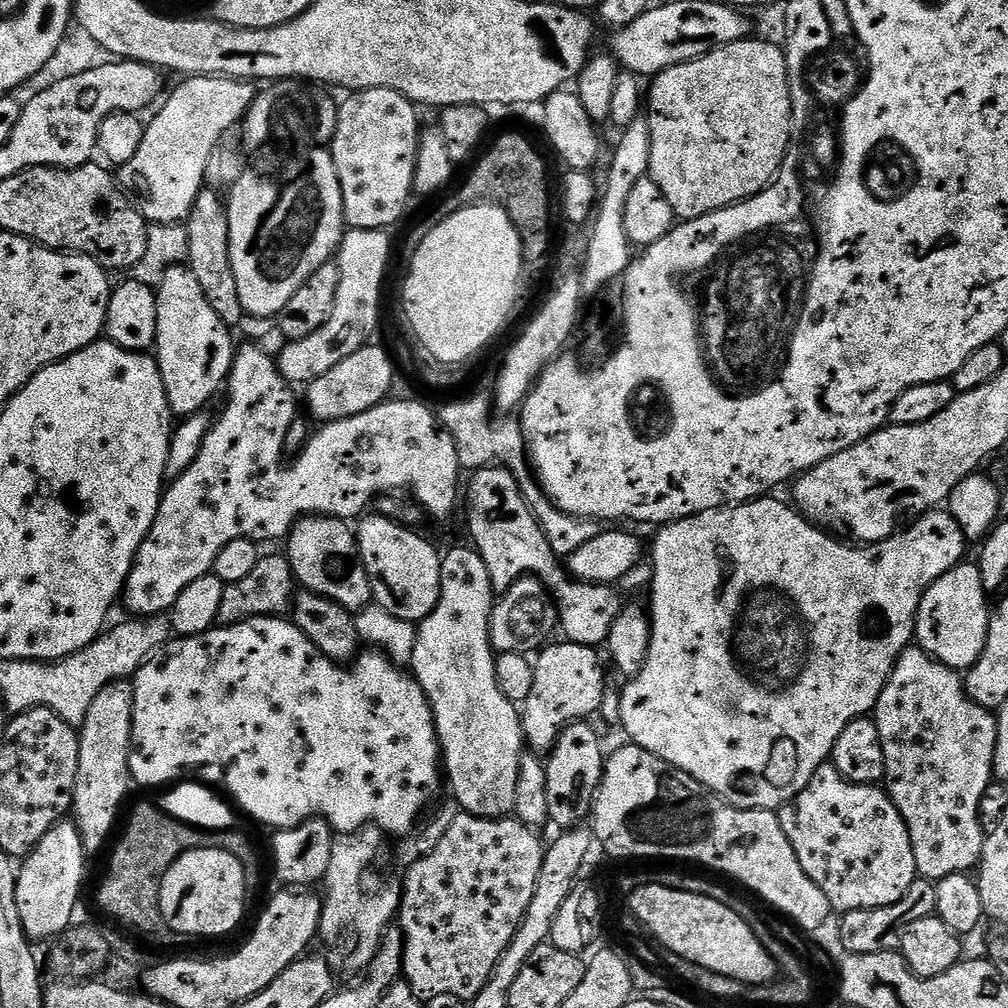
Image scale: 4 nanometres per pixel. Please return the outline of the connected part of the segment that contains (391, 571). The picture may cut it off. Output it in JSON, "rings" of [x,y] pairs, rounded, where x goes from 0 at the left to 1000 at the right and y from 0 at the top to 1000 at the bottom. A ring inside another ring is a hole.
{"rings":[[[362,511],[352,521],[351,527],[357,553],[367,573],[370,596],[395,613],[419,616],[429,608],[431,601],[435,601],[438,573],[438,545],[433,545],[423,533],[416,532],[413,526],[384,511],[369,511]]]}

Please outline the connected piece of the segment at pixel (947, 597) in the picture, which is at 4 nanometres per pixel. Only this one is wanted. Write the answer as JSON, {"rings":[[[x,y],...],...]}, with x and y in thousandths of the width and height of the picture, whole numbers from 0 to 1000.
{"rings":[[[953,558],[947,560],[935,573],[931,573],[919,585],[919,589],[913,598],[913,604],[909,610],[908,638],[924,649],[928,655],[938,661],[949,665],[959,665],[970,657],[974,645],[978,641],[978,629],[980,628],[980,613],[982,610],[982,599],[980,603],[981,588],[976,585],[974,569],[967,559]]]}

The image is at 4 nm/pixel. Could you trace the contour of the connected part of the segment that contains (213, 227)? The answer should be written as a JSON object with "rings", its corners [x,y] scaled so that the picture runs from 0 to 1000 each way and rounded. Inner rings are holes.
{"rings":[[[203,186],[202,189],[196,192],[188,208],[184,226],[186,228],[186,263],[216,315],[219,315],[221,321],[227,325],[233,325],[241,316],[243,317],[244,311],[236,293],[231,262],[228,260],[228,220],[223,195],[210,187]]]}

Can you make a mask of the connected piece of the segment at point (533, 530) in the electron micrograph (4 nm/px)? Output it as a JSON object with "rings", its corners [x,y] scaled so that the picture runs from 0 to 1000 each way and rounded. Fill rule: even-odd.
{"rings":[[[474,464],[467,472],[468,477],[462,480],[464,528],[468,531],[467,539],[482,558],[482,565],[486,565],[489,588],[499,589],[504,586],[504,563],[517,563],[520,566],[517,568],[534,573],[544,584],[548,598],[552,600],[555,626],[560,626],[559,634],[563,638],[598,640],[603,634],[607,618],[614,613],[617,604],[616,597],[611,596],[612,584],[601,579],[578,577],[552,579],[553,550],[546,538],[542,538],[542,530],[538,522],[534,522],[522,494],[518,494],[518,486],[510,470],[501,464]]]}

